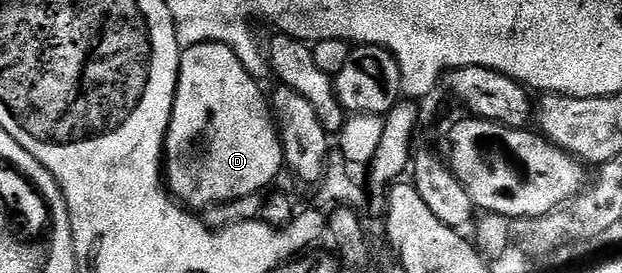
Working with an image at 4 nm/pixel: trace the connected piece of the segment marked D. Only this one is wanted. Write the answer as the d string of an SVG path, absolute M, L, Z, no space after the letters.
M207 41L205 45L187 46L180 54L180 78L176 84L176 98L172 115L168 119L168 134L164 137L164 156L162 158L162 180L169 193L179 204L192 211L208 209L211 205L220 205L223 201L236 201L239 197L248 197L251 193L256 193L259 189L267 190L272 180L280 173L280 168L285 168L284 144L280 141L280 131L272 116L269 98L263 93L261 82L250 76L246 67L234 55L230 47L218 44L217 41Z

